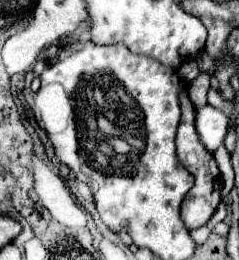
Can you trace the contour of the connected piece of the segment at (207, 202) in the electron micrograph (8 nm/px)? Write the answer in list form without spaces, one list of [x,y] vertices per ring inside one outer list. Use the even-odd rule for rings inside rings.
[[[182,88],[180,92],[180,108],[182,108],[182,120],[180,120],[180,126],[178,126],[178,136],[176,136],[176,148],[178,148],[178,158],[182,164],[186,164],[186,168],[190,170],[190,174],[196,178],[194,186],[190,188],[188,196],[184,198],[182,202],[182,220],[186,224],[188,230],[194,230],[194,228],[200,228],[204,226],[210,216],[214,214],[218,202],[220,202],[220,190],[222,190],[222,180],[220,180],[220,172],[218,172],[218,166],[216,166],[216,160],[212,156],[210,150],[206,150],[206,146],[200,142],[198,134],[196,134],[196,126],[194,126],[194,120],[196,120],[196,108],[194,104],[190,102],[188,98],[188,92],[186,88]]]

